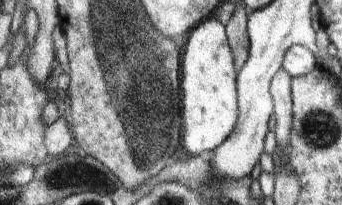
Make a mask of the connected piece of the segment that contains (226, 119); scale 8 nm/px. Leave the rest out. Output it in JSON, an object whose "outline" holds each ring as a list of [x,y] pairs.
{"outline":[[[216,16],[203,20],[195,29],[191,29],[181,63],[181,91],[183,148],[193,157],[219,147],[233,133],[238,115],[237,72],[227,39],[226,26]]]}

